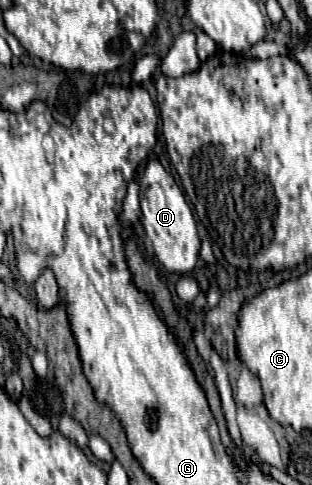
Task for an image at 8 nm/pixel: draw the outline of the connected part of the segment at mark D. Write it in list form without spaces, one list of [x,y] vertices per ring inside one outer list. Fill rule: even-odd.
[[[151,159],[147,163],[145,173],[139,179],[139,197],[143,213],[141,223],[149,241],[153,243],[155,257],[171,273],[189,273],[199,259],[199,247],[201,247],[197,235],[197,223],[183,197],[183,191],[175,183],[173,175],[167,173],[157,159]]]

